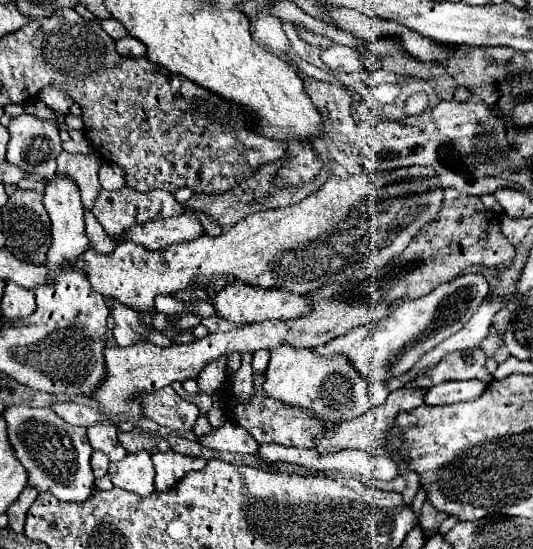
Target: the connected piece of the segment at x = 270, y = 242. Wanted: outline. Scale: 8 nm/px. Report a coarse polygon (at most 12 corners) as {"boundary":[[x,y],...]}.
{"boundary":[[435,169],[333,175],[293,207],[77,265],[141,311],[193,279],[297,293],[387,265],[441,211]]}

